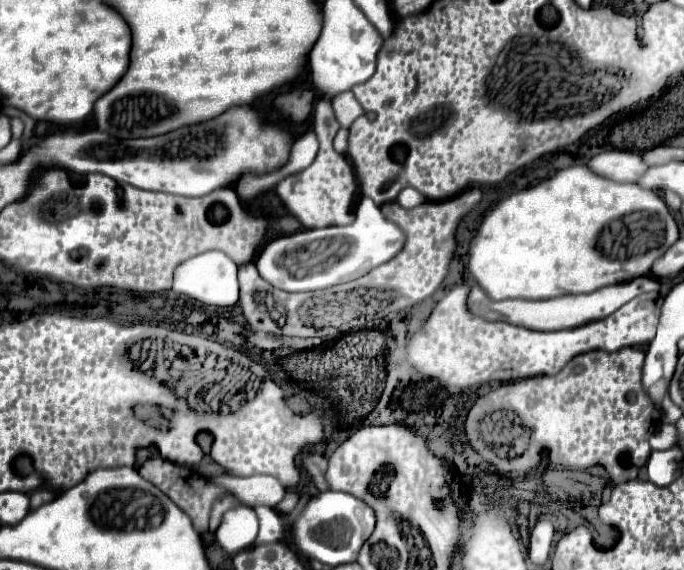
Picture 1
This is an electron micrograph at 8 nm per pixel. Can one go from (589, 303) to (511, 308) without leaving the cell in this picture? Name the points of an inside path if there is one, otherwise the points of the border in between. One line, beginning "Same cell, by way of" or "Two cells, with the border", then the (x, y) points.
Same cell, by way of (549, 313)

